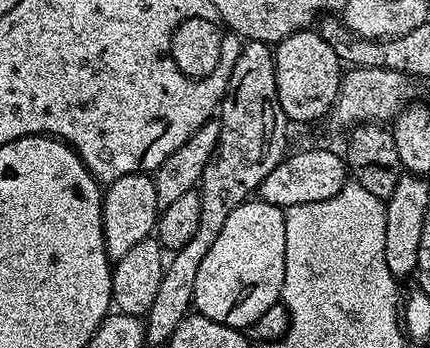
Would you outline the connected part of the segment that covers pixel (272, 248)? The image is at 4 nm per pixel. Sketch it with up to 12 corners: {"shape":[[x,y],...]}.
{"shape":[[247,199],[196,271],[193,308],[243,331],[282,296],[285,212]]}

